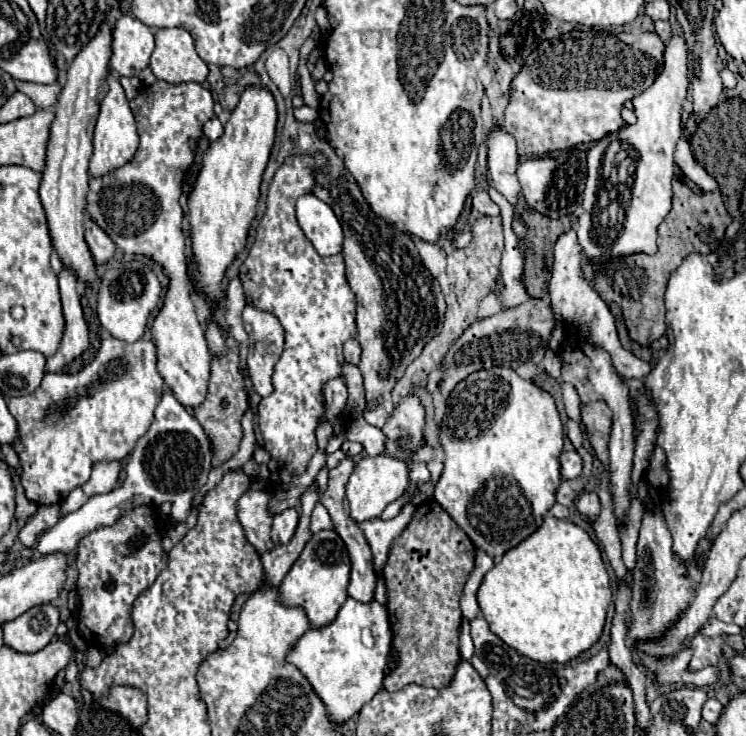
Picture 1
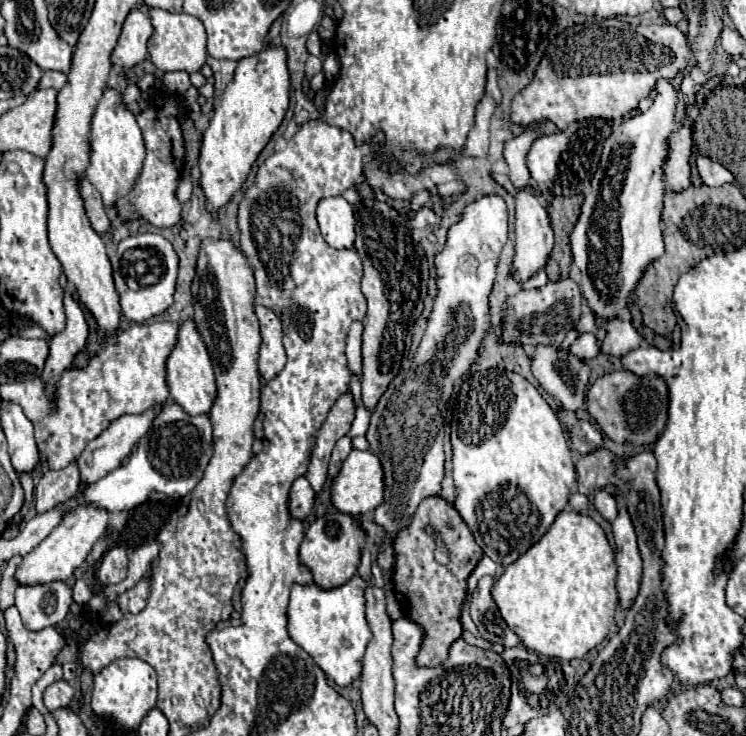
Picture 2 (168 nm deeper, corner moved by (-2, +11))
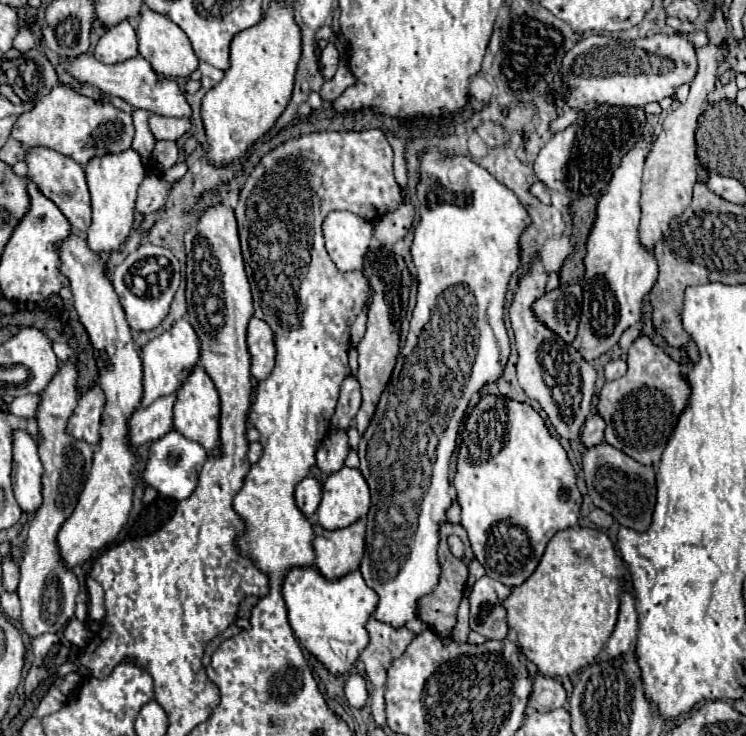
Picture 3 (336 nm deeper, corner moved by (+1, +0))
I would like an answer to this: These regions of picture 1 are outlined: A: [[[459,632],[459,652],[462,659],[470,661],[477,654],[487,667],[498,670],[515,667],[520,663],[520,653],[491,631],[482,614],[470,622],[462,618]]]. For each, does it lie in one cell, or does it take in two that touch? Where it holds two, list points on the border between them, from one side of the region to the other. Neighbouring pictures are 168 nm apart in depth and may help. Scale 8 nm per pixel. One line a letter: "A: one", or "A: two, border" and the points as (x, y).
A: two, border (470, 622), (469, 633), (474, 644), (475, 653)

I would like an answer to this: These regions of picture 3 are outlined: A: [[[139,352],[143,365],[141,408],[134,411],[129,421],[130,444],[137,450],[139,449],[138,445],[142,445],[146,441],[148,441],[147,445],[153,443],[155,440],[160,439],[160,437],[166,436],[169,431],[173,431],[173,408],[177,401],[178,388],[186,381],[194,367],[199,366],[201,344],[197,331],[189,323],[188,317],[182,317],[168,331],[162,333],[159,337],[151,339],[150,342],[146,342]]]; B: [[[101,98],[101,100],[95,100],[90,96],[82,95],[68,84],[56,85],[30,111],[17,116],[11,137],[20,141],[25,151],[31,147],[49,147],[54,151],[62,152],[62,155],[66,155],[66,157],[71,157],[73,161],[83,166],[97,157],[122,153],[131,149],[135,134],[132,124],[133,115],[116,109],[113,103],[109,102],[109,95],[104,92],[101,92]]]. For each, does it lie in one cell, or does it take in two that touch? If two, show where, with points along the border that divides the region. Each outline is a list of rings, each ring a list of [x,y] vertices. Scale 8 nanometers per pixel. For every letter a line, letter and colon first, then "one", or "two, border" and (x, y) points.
A: two, border (176, 393), (171, 392), (159, 396), (141, 408)
B: one

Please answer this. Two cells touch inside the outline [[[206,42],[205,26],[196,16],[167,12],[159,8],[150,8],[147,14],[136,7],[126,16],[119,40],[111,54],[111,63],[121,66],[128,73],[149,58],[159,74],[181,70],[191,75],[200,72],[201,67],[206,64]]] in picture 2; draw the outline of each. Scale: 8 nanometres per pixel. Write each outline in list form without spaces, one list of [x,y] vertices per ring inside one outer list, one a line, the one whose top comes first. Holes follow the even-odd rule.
[[[138,7],[131,10],[111,54],[112,65],[121,66],[127,73],[135,66],[140,67],[141,62],[148,58],[149,40],[153,33],[149,14],[141,12]]]
[[[150,8],[148,14],[154,29],[153,36],[149,40],[148,58],[155,64],[159,74],[176,70],[181,70],[187,75],[200,72],[208,58],[207,34],[201,20],[196,16],[167,12],[159,8]]]

